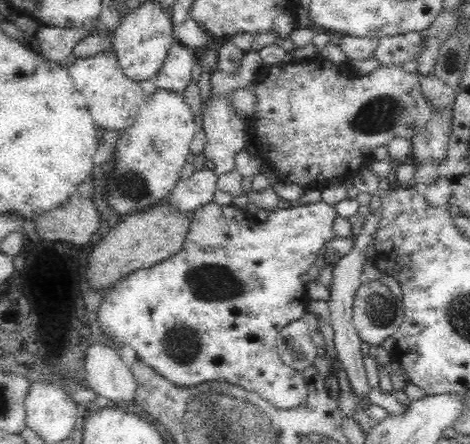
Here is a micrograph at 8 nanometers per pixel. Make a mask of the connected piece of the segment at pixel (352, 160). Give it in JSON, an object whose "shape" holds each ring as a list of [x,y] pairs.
{"shape":[[[315,56],[314,58],[304,60],[295,60],[286,65],[264,65],[260,75],[255,78],[255,81],[256,89],[254,93],[257,97],[257,106],[255,107],[253,116],[248,120],[248,129],[252,133],[252,136],[256,138],[254,142],[256,154],[269,169],[273,169],[279,181],[285,183],[293,182],[304,190],[321,190],[333,176],[339,177],[345,176],[345,174],[355,174],[355,172],[358,172],[367,164],[367,159],[371,157],[372,150],[379,148],[379,146],[388,146],[389,141],[393,140],[393,138],[405,137],[412,139],[427,124],[427,121],[439,111],[424,97],[420,85],[420,76],[417,73],[406,72],[403,67],[395,65],[379,65],[368,75],[359,75],[348,70],[344,65],[335,65],[322,56]]]}

